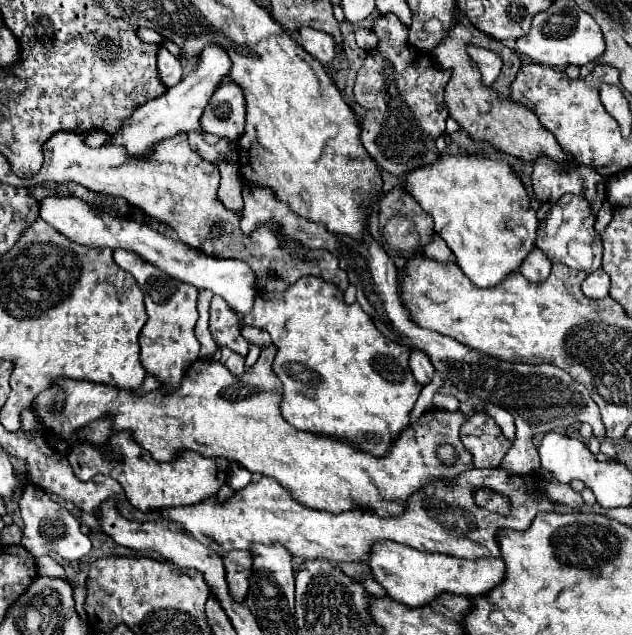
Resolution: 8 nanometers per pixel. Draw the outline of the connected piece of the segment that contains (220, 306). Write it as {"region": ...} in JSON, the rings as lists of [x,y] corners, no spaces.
{"region":[[[213,297],[211,299],[209,315],[211,315],[209,329],[211,329],[213,339],[217,339],[217,343],[225,343],[231,351],[235,351],[235,353],[239,353],[239,355],[245,357],[249,353],[249,343],[239,333],[241,319],[227,305],[227,301],[219,299],[219,297]]]}

